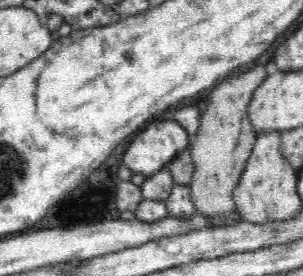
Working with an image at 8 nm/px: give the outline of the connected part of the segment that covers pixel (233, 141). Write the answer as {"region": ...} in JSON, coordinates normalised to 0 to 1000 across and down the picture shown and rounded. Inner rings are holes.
{"region":[[[851,236],[812,264],[762,268],[693,326],[686,395],[680,409],[667,409],[644,514],[630,525],[644,616],[627,670],[630,725],[647,764],[690,793],[693,826],[752,822],[789,804],[792,764],[772,732],[766,692],[779,685],[792,634],[805,627],[848,504],[818,417],[818,384],[838,330],[878,275],[878,250]]]}

